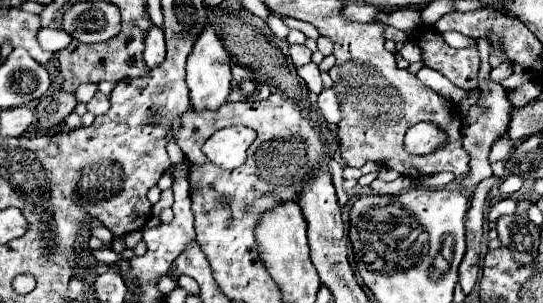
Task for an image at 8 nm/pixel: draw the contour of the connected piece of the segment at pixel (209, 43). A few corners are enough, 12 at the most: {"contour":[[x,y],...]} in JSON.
{"contour":[[205,26],[187,58],[193,110],[219,110],[231,66]]}

